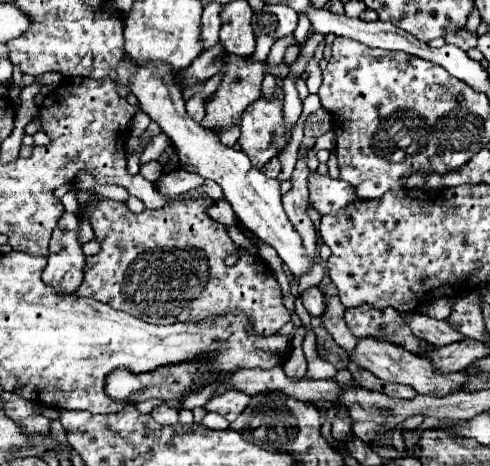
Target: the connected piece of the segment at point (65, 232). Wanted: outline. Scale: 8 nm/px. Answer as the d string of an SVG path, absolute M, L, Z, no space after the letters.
M65 211L53 231L49 243L49 263L43 271L43 281L47 285L67 293L75 293L85 275L87 255L83 253L83 243L79 241L79 227L79 217Z

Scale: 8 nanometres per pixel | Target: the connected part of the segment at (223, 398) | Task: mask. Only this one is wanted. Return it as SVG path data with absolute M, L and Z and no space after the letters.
M225 389L219 395L213 395L209 399L209 403L205 405L205 409L223 415L231 423L249 405L249 401L251 401L251 395L247 395L243 391L239 391L239 389Z

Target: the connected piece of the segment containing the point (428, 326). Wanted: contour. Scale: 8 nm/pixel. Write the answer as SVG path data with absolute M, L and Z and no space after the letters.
M407 313L403 317L405 317L405 323L409 325L409 329L413 331L413 335L425 339L429 345L443 347L443 345L451 345L455 341L467 339L457 329L453 329L447 321L437 321L427 315L407 315Z

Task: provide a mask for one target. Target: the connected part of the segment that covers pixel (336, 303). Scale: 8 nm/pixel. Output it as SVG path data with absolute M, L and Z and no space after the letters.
M333 283L327 285L325 295L329 297L327 299L327 309L325 309L325 315L323 315L325 329L331 333L340 347L350 353L357 344L357 338L347 329L346 321L343 319L345 307L341 305L341 301L337 297L337 289L335 289Z

